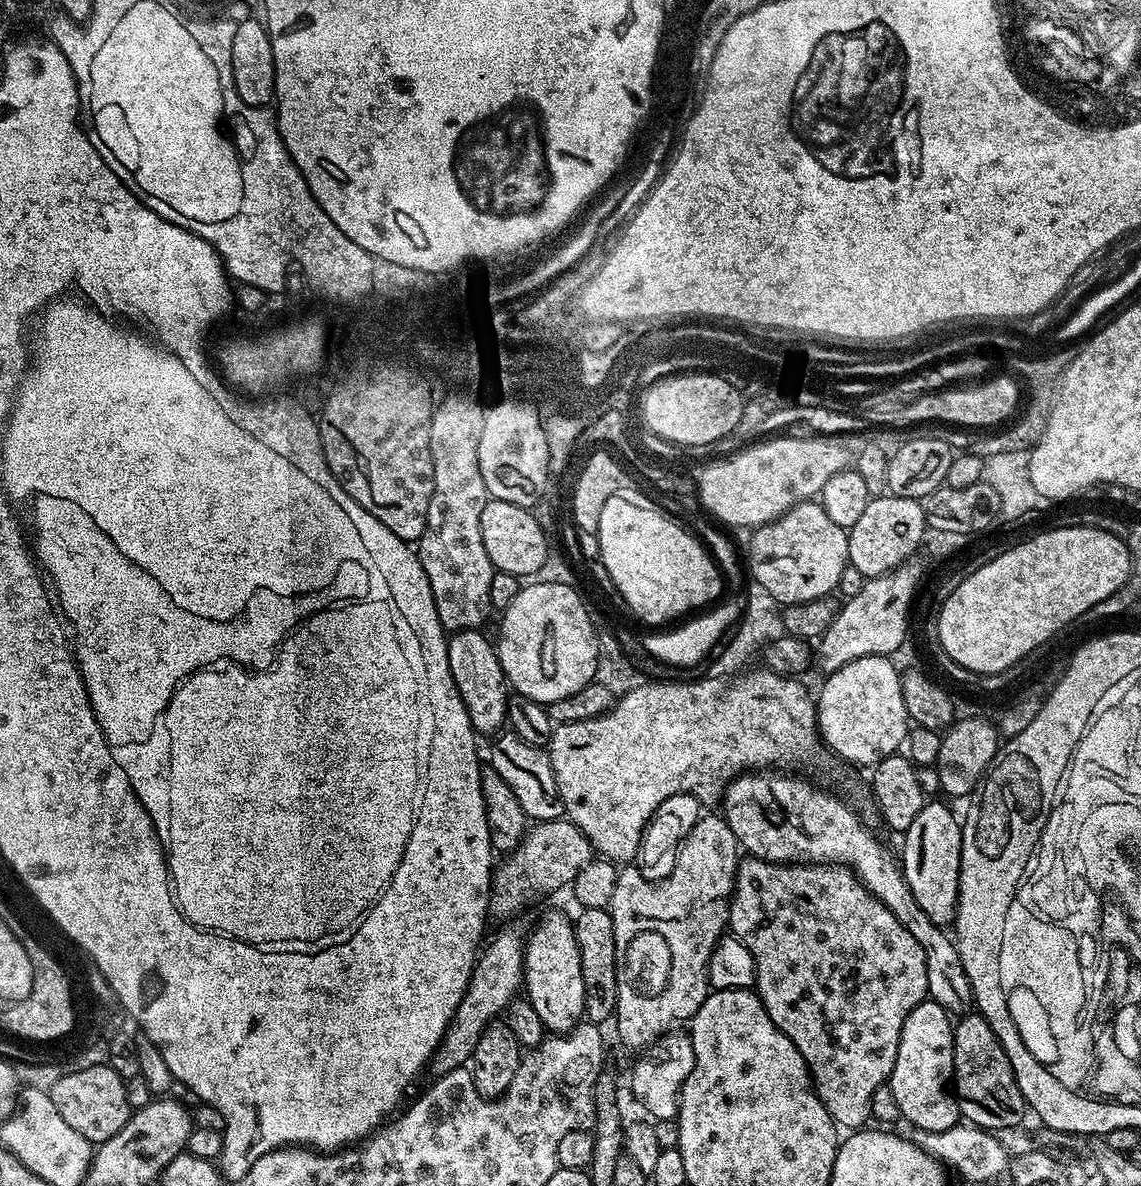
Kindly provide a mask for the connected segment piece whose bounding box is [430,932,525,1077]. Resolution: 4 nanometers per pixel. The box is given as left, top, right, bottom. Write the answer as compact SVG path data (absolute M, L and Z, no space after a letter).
M500 932L490 940L477 955L468 989L464 992L462 1002L458 1002L458 1010L444 1032L444 1041L437 1046L436 1053L432 1055L430 1072L433 1077L450 1074L450 1070L461 1068L464 1062L471 1061L474 1046L478 1046L478 1038L484 1029L499 1017L496 1016L499 1012L501 1015L508 1005L517 999L521 991L524 983L525 947L521 938L519 940L512 932Z

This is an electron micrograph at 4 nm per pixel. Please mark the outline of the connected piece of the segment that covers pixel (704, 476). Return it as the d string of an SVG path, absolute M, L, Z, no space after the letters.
M780 434L775 438L768 438L765 444L752 444L749 448L741 447L739 450L733 451L725 460L712 460L704 469L698 473L698 500L704 503L704 508L712 516L717 516L721 525L729 524L732 528L748 528L747 530L755 530L763 526L763 524L770 523L771 520L777 520L782 514L786 514L796 504L803 504L811 501L813 498L819 497L822 486L826 486L826 482L830 482L830 478L834 478L834 474L844 471L845 468L849 467L850 454L848 458L848 452L843 448L842 445L838 444L837 439L829 438L826 436L786 436L790 434Z

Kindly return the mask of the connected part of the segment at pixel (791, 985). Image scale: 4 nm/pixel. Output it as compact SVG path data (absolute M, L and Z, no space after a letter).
M755 858L741 859L736 869L736 889L732 891L732 899L728 905L728 928L731 935L737 936L744 943L746 950L754 954L756 963L756 982L754 991L760 997L766 1014L770 1014L770 1022L798 1046L798 1054L806 1062L812 1077L812 1086L816 1096L826 1106L826 1110L844 1130L860 1130L869 1122L872 1115L871 1098L875 1091L885 1087L886 1081L894 1070L894 1062L898 1058L898 1042L902 1034L902 1026L914 1010L928 996L926 974L926 954L922 946L915 941L914 934L906 930L898 918L866 888L855 875L852 868L844 864L818 863L768 863Z

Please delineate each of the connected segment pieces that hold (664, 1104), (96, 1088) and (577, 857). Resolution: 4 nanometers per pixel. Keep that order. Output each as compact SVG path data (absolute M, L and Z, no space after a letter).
M673 1030L659 1036L655 1044L649 1044L639 1053L632 1064L632 1092L640 1099L640 1104L652 1115L653 1121L671 1120L680 1111L680 1088L690 1078L696 1063L692 1037L687 1031Z
M90 1070L62 1080L54 1090L54 1098L69 1125L93 1144L101 1144L112 1138L132 1113L125 1086L120 1086L118 1078L108 1070Z
M567 818L546 820L528 830L519 846L499 861L492 878L491 915L500 920L516 916L531 900L547 892L567 889L594 858L594 845L588 835Z

